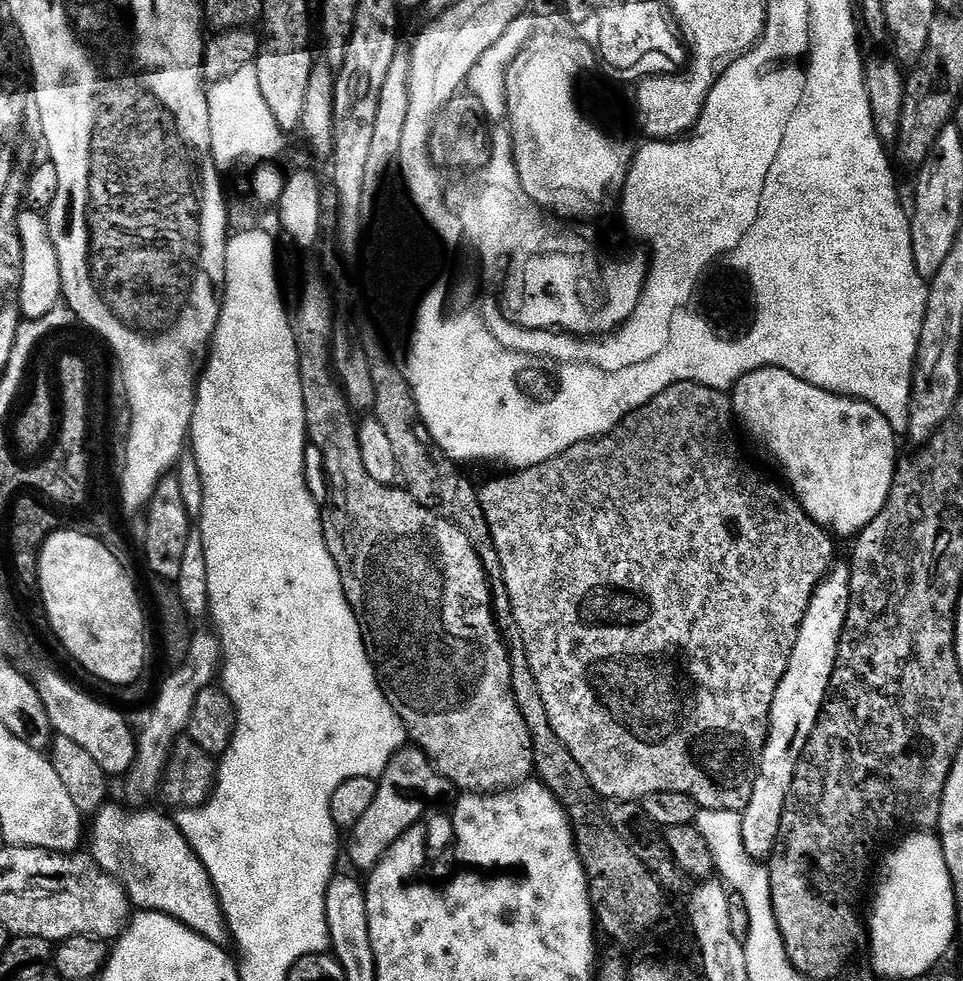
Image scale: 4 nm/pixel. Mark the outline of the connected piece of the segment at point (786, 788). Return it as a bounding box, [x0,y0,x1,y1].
[739,578,852,862]

